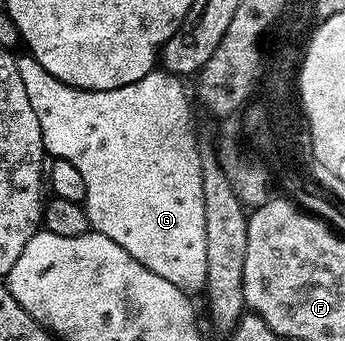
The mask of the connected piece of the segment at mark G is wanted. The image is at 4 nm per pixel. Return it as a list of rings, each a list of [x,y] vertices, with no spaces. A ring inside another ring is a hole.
[[[31,54],[21,55],[17,59],[18,74],[22,74],[26,94],[30,96],[30,106],[34,106],[34,114],[38,114],[38,126],[42,126],[42,142],[45,149],[50,150],[51,155],[57,160],[65,160],[72,163],[82,174],[82,182],[86,182],[86,198],[83,206],[88,215],[88,223],[91,231],[106,234],[110,242],[118,242],[130,258],[142,262],[146,270],[154,270],[158,278],[166,278],[166,282],[174,282],[182,291],[189,294],[199,293],[206,282],[206,214],[204,213],[204,199],[202,198],[202,170],[200,169],[201,145],[196,145],[196,132],[192,129],[192,104],[190,92],[184,89],[185,82],[179,75],[173,75],[165,70],[153,70],[148,72],[138,82],[130,82],[130,86],[118,86],[114,90],[94,90],[87,92],[81,88],[70,86],[54,74],[42,70],[42,66]]]

